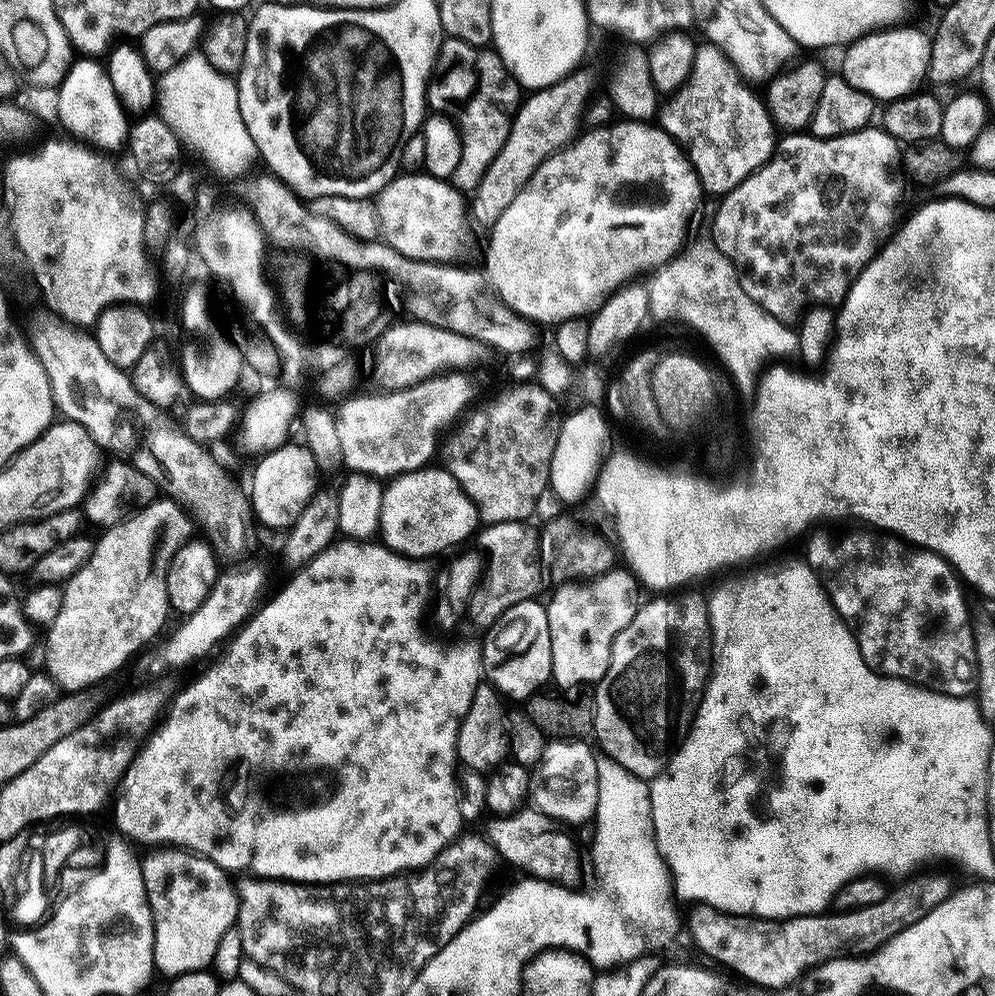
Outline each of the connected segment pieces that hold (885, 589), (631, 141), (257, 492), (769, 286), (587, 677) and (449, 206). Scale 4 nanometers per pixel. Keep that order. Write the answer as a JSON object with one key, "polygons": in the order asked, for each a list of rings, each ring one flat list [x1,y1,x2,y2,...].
{"polygons":[[[864,530,868,532,848,532,845,536,827,536,820,532,817,536,809,535,808,556,806,563,811,566,820,578,820,583,828,591,828,597,836,607,836,612,844,619,845,624,852,629,858,642,858,650,862,658,875,670,881,672,883,676,897,676,899,680,909,680,912,684,919,684,925,688,930,688,934,692,944,692,947,696,967,697,973,691,976,683,976,647,972,637,972,620,968,616,968,604,964,601,965,589,962,581,956,575,951,564,943,560,936,552,930,552,926,548,915,547,891,534,881,534,876,530]],[[627,118,621,119,619,122,621,124,608,124,605,128,592,128,589,132,581,131,572,143,565,148,558,149,550,158,546,158,542,162,542,166,538,166,538,170,534,170,534,174,528,179,524,189,514,198,514,202,510,202,510,206,506,206,506,210,502,210,496,223,491,225,492,237,488,240,488,257,484,260,485,266,488,267,487,283,496,296,502,298,511,308,527,319,555,326,562,323,563,320,587,317,589,314,595,313,597,308,602,307,619,288,640,278,643,272,648,274,661,268,667,260,672,259,685,247,684,235,688,232,688,223,691,222,692,215,695,214,696,207,700,204,700,196,702,197,700,176,688,161,688,153,677,144,676,139,670,133,665,132,655,123]],[[287,442,273,452,265,452,255,461,250,488,251,510,261,525,275,529,289,529,303,508,318,491,316,476,318,469,314,454,303,443]],[[869,126,845,136,835,136,823,140,811,134,788,134,777,143,776,151,758,170,754,170,734,190,719,197,716,208,716,228,736,247,735,255,744,259,746,267,752,271,752,280,744,280,744,289,774,318,785,322,799,321,800,317,813,306,839,306,844,303,852,283,860,277,860,271,876,256,877,252,892,239,893,232,901,223,900,203,904,200,905,177,902,175,901,145,883,127]],[[616,566,591,578,581,579,584,580,581,584,564,584,546,600,555,687,595,685,610,668,614,638,631,622,638,607,638,581,631,571,621,568]],[[397,174,375,197,374,203,380,218,383,243,398,250,398,254,411,260,433,262,452,262,457,259,456,251,463,246,468,236,470,216,466,211,465,193,452,187,449,181,427,174]]]}

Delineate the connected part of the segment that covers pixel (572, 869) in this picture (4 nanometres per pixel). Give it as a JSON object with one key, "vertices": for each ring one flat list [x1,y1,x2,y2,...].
{"vertices":[[528,806,510,816,489,819,486,838,495,846,497,855,503,861,505,859,516,868,525,868,529,877,571,885,571,880,580,876,580,852,576,849,575,842,564,833,567,831,563,827,552,826,549,832,532,832,532,824,545,823,545,820,546,817,541,812]]}

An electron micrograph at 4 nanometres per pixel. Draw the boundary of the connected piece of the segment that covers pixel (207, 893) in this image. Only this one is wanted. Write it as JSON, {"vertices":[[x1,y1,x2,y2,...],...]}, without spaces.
{"vertices":[[160,846,149,852,152,853,143,857,140,869,152,911,155,971,165,972,165,977,168,978,187,972,203,972,211,965,214,950,218,950,218,942,222,942,222,934,226,934,226,930,235,925,240,905,237,889,228,881,231,880,229,873,205,856,197,856,195,852,175,846]]}

